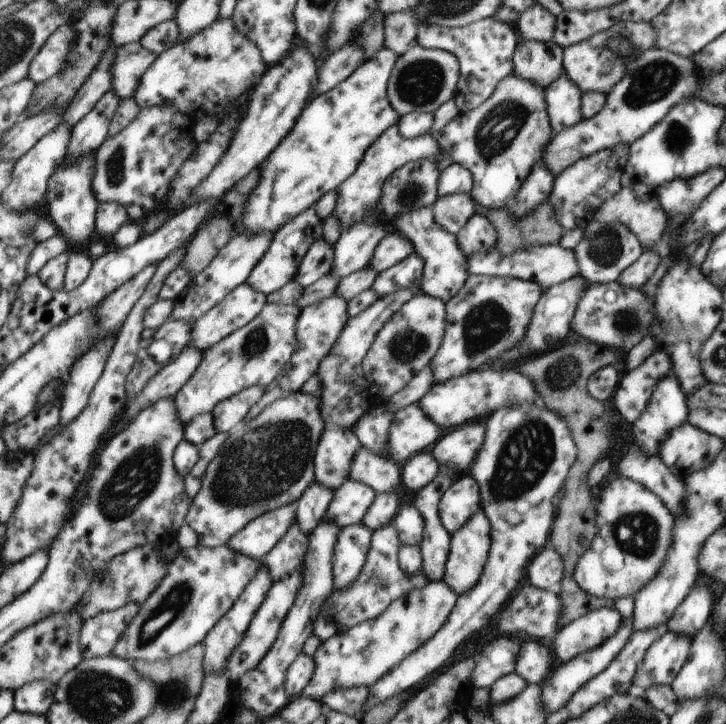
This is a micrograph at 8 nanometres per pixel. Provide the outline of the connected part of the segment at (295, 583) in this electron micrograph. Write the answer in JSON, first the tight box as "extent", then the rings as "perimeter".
{"extent":[226,564,303,684],"perimeter":[[[303,564],[298,571],[294,571],[291,575],[281,578],[279,581],[274,581],[269,588],[264,602],[257,608],[256,614],[252,620],[248,632],[245,633],[245,638],[238,647],[235,648],[230,660],[229,667],[227,668],[226,676],[231,683],[235,684],[247,672],[256,668],[261,660],[267,655],[270,647],[274,644],[278,636],[281,624],[286,618],[290,607],[294,604],[296,593],[302,586],[301,570]]]}

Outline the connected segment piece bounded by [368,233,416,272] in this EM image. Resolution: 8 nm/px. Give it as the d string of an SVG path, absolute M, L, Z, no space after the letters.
M390 233L378 243L368 267L374 267L378 272L385 271L414 253L415 244L405 234Z

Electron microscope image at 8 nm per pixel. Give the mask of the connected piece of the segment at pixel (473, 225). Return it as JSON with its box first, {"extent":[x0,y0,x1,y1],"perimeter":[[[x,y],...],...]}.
{"extent":[456,213,497,257],"perimeter":[[[480,213],[472,215],[456,236],[460,250],[467,257],[495,248],[497,243],[497,232],[492,221]]]}

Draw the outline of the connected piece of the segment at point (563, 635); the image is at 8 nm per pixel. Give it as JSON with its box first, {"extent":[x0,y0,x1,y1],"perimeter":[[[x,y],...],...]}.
{"extent":[553,608,623,663],"perimeter":[[[615,608],[588,611],[557,632],[553,638],[554,657],[557,662],[567,663],[579,654],[598,648],[620,628],[622,622],[623,617]]]}

